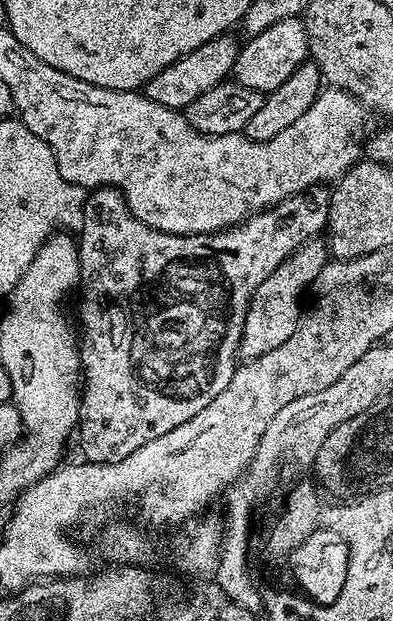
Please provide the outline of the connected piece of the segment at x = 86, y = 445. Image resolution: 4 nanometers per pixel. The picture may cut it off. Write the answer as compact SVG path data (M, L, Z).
M102 186L94 189L86 197L81 212L81 224L79 227L79 241L77 251L79 252L79 264L81 265L81 303L77 306L77 314L81 317L81 330L79 326L79 345L81 347L81 368L83 371L83 389L81 392L81 416L79 419L79 435L81 434L81 450L86 459L91 462L118 462L135 448L143 448L143 444L151 444L151 440L159 440L171 428L179 428L179 424L187 424L191 416L203 412L227 384L231 384L233 371L239 365L237 349L243 332L243 320L247 316L247 308L255 288L287 260L307 241L308 238L316 238L326 229L329 221L328 209L313 210L313 206L301 196L294 196L278 202L276 206L253 212L246 217L244 222L235 226L229 226L226 230L216 230L214 234L168 234L159 232L143 220L139 220L131 212L131 208L125 203L123 195L111 186Z

